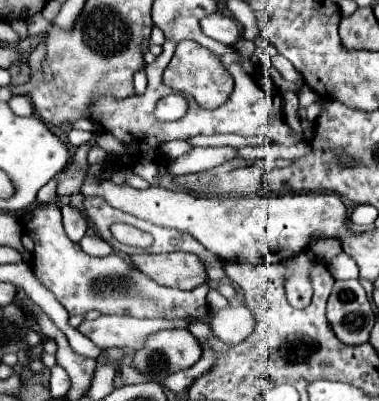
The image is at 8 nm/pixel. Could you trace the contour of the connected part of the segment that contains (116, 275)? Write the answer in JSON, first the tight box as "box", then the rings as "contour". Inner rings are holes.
{"box":[23,203,209,319],"contour":[[[55,203],[39,205],[31,211],[31,215],[23,221],[27,235],[35,241],[33,251],[33,271],[37,279],[57,297],[57,301],[69,311],[69,315],[85,315],[89,311],[99,311],[103,315],[129,315],[137,319],[151,319],[151,317],[165,317],[165,319],[205,319],[209,315],[209,305],[205,301],[205,295],[209,291],[209,285],[203,283],[191,291],[171,289],[153,283],[147,275],[141,271],[129,267],[123,257],[109,255],[109,257],[91,257],[87,255],[79,243],[71,243],[63,231],[61,225],[61,209]]]}

